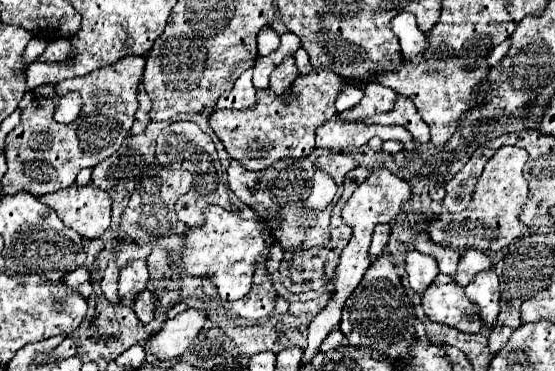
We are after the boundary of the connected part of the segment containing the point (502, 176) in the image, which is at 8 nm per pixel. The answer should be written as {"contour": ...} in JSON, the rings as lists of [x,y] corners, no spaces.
{"contour":[[[501,147],[497,153],[487,161],[477,191],[473,193],[473,199],[469,207],[461,213],[445,213],[437,219],[425,219],[417,217],[417,225],[431,237],[431,241],[439,245],[450,246],[454,249],[481,249],[485,253],[499,253],[515,239],[521,239],[523,235],[531,233],[531,227],[523,225],[519,221],[519,213],[523,209],[523,203],[527,203],[529,187],[523,177],[523,165],[527,161],[527,151],[519,147]]]}

